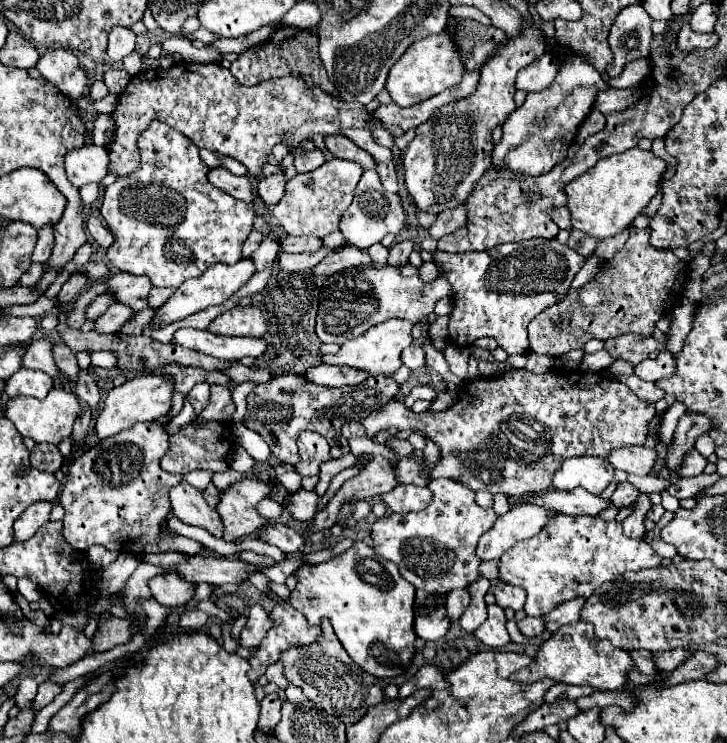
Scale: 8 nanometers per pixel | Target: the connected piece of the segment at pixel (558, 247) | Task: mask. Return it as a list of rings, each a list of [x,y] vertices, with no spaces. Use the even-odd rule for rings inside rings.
[[[556,239],[504,243],[484,253],[444,253],[436,249],[432,251],[432,259],[452,285],[452,313],[448,315],[450,341],[466,347],[480,337],[492,337],[510,355],[526,355],[530,351],[530,321],[568,293],[574,275],[586,261]]]

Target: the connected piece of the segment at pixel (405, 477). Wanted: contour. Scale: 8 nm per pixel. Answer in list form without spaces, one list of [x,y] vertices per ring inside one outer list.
[[[404,457],[396,467],[396,479],[398,479],[398,483],[412,483],[418,487],[426,487],[428,479],[420,477],[422,469],[424,469],[424,465],[418,465],[410,457]]]

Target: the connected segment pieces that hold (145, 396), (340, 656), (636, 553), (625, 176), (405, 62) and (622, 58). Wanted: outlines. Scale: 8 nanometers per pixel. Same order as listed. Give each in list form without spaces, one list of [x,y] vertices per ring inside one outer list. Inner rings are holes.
[[[140,375],[136,379],[126,381],[120,387],[110,389],[106,395],[104,409],[100,411],[100,415],[96,419],[96,435],[100,439],[106,439],[124,429],[130,429],[136,423],[154,421],[154,419],[166,415],[170,411],[172,395],[174,395],[174,381],[172,381],[172,377],[166,377],[166,375]]]
[[[324,619],[320,627],[322,627],[322,633],[314,643],[310,643],[308,647],[296,645],[282,651],[280,663],[284,665],[284,675],[290,685],[300,687],[310,701],[324,705],[324,711],[336,713],[336,717],[342,717],[342,721],[346,721],[346,725],[352,725],[364,717],[368,707],[384,701],[382,685],[376,677],[366,675],[348,657],[348,653],[344,653],[344,647],[334,635],[334,629],[328,619]]]
[[[558,515],[556,521],[536,537],[512,545],[500,557],[498,573],[500,581],[526,589],[526,615],[544,615],[564,601],[576,597],[588,599],[598,585],[614,581],[626,571],[650,569],[660,563],[662,557],[656,555],[646,541],[626,537],[622,533],[622,525],[616,521],[606,523],[600,517],[588,515]]]
[[[638,147],[608,159],[600,159],[592,169],[566,185],[566,207],[572,215],[572,229],[578,229],[600,241],[628,229],[656,195],[664,169],[666,161],[658,159],[652,151],[642,151]]]
[[[440,33],[436,37],[426,37],[424,41],[416,41],[412,49],[406,49],[404,57],[400,57],[400,61],[392,65],[388,73],[386,91],[390,93],[392,101],[398,107],[410,107],[452,87],[456,81],[460,81],[462,75],[464,75],[464,65],[460,57],[456,57],[456,49],[452,49],[452,41],[448,41],[446,33]]]
[[[628,5],[618,13],[608,35],[608,43],[614,53],[614,61],[608,65],[610,77],[618,77],[626,63],[650,55],[650,45],[654,39],[650,23],[652,19],[642,5]]]

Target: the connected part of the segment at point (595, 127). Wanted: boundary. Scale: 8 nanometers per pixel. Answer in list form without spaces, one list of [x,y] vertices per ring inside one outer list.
[[[592,109],[590,117],[586,117],[586,119],[584,119],[584,123],[582,123],[582,125],[580,125],[580,129],[578,129],[576,145],[582,145],[582,143],[586,141],[586,137],[590,137],[590,135],[594,135],[594,133],[602,131],[602,129],[604,129],[604,125],[606,125],[606,117],[604,117],[600,111]]]

